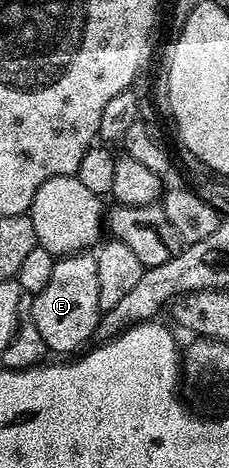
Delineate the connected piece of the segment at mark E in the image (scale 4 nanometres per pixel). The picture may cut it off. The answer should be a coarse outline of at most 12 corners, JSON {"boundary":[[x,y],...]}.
{"boundary":[[95,253],[55,259],[28,310],[51,353],[97,333]]}

